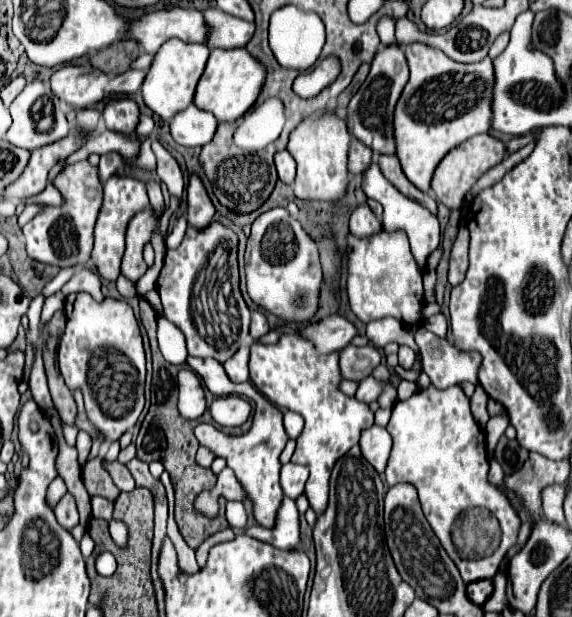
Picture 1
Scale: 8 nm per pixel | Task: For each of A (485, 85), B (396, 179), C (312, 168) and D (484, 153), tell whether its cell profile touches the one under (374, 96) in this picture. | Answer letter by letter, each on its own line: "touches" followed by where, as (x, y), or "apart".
A: touches (399, 97)
B: touches (386, 154)
C: touches (347, 130)
D: apart

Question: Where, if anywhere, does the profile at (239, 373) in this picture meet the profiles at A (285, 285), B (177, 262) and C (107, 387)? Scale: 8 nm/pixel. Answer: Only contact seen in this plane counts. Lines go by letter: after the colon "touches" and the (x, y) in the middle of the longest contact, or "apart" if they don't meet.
A: apart
B: touches (236, 351)
C: apart

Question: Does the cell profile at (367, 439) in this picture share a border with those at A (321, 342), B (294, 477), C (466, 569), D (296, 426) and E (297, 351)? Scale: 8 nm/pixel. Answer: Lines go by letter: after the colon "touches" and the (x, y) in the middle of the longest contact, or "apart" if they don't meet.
A: apart
B: apart
C: touches (390, 450)
D: apart
E: touches (362, 432)

